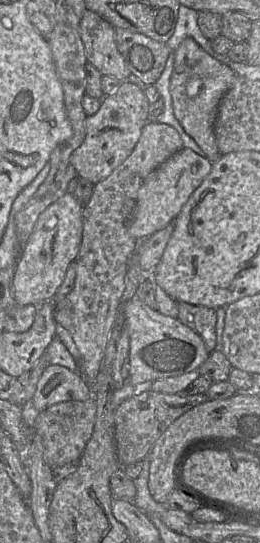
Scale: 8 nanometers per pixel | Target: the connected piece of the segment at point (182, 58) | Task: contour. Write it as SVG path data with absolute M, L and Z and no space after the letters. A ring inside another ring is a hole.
M191 37L185 38L174 51L173 72L170 81L170 94L173 111L184 131L214 163L220 155L214 133L214 124L219 103L232 87L237 75L225 63L207 54Z

